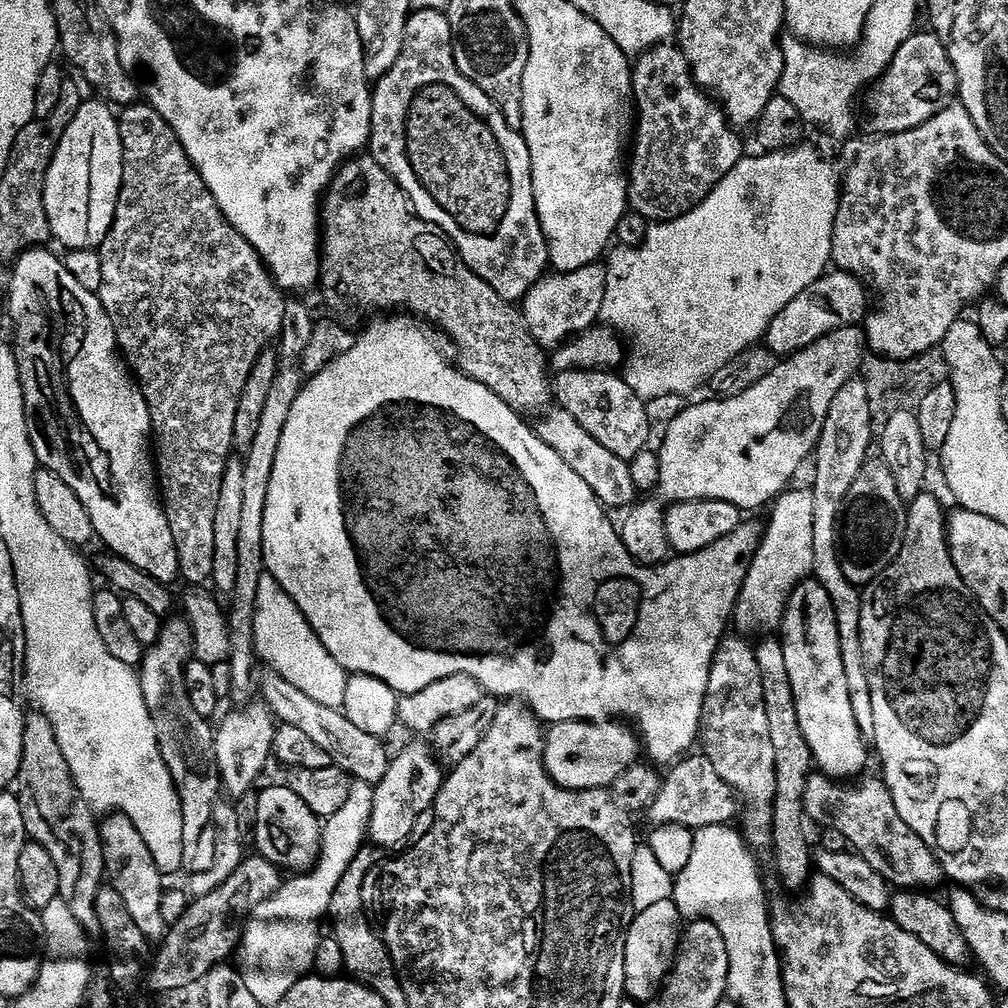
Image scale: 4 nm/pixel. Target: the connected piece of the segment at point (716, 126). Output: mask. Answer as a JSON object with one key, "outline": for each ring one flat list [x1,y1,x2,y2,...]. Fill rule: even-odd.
{"outline":[[671,43,659,44,635,57,632,85,638,123,634,129,634,147,630,152,629,205,631,211,649,222,677,220,713,195,723,185,726,174,732,173,734,166,742,163,746,149,740,141,741,133,728,123,719,103,697,84,684,53]]}

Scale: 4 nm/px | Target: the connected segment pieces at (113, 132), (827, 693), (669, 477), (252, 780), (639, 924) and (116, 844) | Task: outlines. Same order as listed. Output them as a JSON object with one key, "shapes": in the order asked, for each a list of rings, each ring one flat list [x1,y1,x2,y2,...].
{"shapes":[[[93,98,83,101,78,114,74,114,74,122,66,126,66,134,62,134,50,170,46,174,44,201,46,218,52,231,51,239,57,240,64,250,77,252,87,248,99,249,110,234,113,222,116,221,116,207,122,190,123,177,124,147,117,113,103,99]],[[814,578,804,580,792,592,782,621,782,639,790,686,794,686,794,706,798,706,798,722,802,722,802,734,806,734,806,742,810,742,815,767,837,782,859,777,859,772,868,764,870,744,864,741,866,734,858,726,858,718,854,718,854,706,850,706,850,685,846,683,846,666,842,666,842,642,838,640,838,622,830,594,826,594]],[[863,327,843,328,837,332,832,332,828,336,823,336,818,342,814,342,810,346,803,348,801,352,795,352,793,356,781,359,779,363,777,363,776,369,766,378,762,378,762,382,758,382,758,386,746,390,746,394,708,400,705,404,696,404,693,408,686,409,681,416,674,417,672,425,668,428,668,433,664,436,664,445,658,448,661,464,658,495,660,494,661,498,665,500,665,505,671,506,673,504,681,504,682,502,690,502,691,500,725,500,734,506,738,506,741,510,760,508,763,504,768,503,768,505,771,505,773,501,791,485,788,483,795,478,796,471,798,471,807,460,809,463,810,457,815,453,816,444,820,440,822,426,830,414,830,404,834,402,838,390,844,388,846,381,853,379,853,377,859,373,856,371,859,370,860,363,863,362,864,356,866,357,866,341,864,339]],[[252,702,236,710,221,722,216,733,216,757,220,771,220,783,229,797,239,798,257,786,256,779,264,772,264,767,274,756,276,746,276,730,278,721,272,709,264,702]],[[667,900,649,906,636,913,626,938,626,978,624,991,627,999,644,1006,647,1000,661,995,662,989,676,963,676,951,680,948,682,917,675,902]],[[113,811,103,817,100,841,104,847,104,867,110,877,111,887,122,894,122,902,126,902,130,918,134,918,134,926,138,926,138,930,146,934,148,941,163,941,166,935,164,880,160,877,163,876,161,868,154,862,154,854,150,854,150,846,146,846,146,838,138,834,138,826,134,826,131,816,125,812]]]}

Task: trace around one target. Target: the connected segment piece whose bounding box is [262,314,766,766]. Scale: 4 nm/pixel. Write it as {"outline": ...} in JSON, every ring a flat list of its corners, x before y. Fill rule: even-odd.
{"outline":[[412,314,389,316,392,316,389,320,380,320,366,329,364,333,359,333,356,336,356,345,351,350,342,354,334,362,327,364,317,376,311,377,301,387,298,398,294,402,294,410,290,410,290,419,286,422,286,430,282,430,282,443,278,445,278,458,274,458,274,474,270,474,270,494,266,498,266,522,262,530,262,542,264,543,264,567,267,575,273,576,278,582,278,586,282,586,282,590,286,590,286,594,290,594,290,598,294,598,298,610,302,610,306,622,310,622,310,626,316,631,318,638,322,638,326,650,330,650,330,654,334,654,334,658,338,658,338,662,349,674,376,676,382,682,386,682,386,686,393,688,397,694,426,690,426,686,430,686,442,678,462,674,474,678,489,696,503,698,508,702,519,702,527,706,540,721,548,726,575,720,631,722,635,731,642,737,643,751,653,765,671,766,677,760,689,755,697,747,700,739,702,706,706,702,706,690,710,682,714,654,718,650,721,640,725,639,726,633,729,631,729,629,727,630,728,624,730,628,736,604,740,601,740,591,746,582,750,566,758,554,760,542,764,538,765,525,744,522,741,523,738,530,734,530,734,534,714,542,714,546,706,546,706,550,680,554,655,566,640,564,626,550,623,535,618,531,617,525,616,528,612,525,612,520,608,517,611,515,600,503,600,499,592,493,590,486,586,486,586,482,582,482,582,478,578,478,578,474,574,474,574,470,570,470,570,466,566,466,566,462,562,462,562,458,554,449,546,446,546,442,542,442,542,438,536,433,536,429,531,423,524,424,525,417,521,413,516,412,506,402,502,402,502,398,498,398,498,394,494,394,489,388,479,384,477,380,465,376,459,367,454,366,451,359,448,361,436,349,436,344,432,341,433,329,427,323,421,322]]}

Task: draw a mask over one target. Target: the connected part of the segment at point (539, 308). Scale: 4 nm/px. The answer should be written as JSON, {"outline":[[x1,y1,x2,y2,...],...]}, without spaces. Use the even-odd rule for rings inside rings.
{"outline":[[600,262,582,266,582,270,573,272,553,271,545,274,522,301,524,320,536,343,545,350,555,350,597,327,604,311,607,281,608,269]]}

